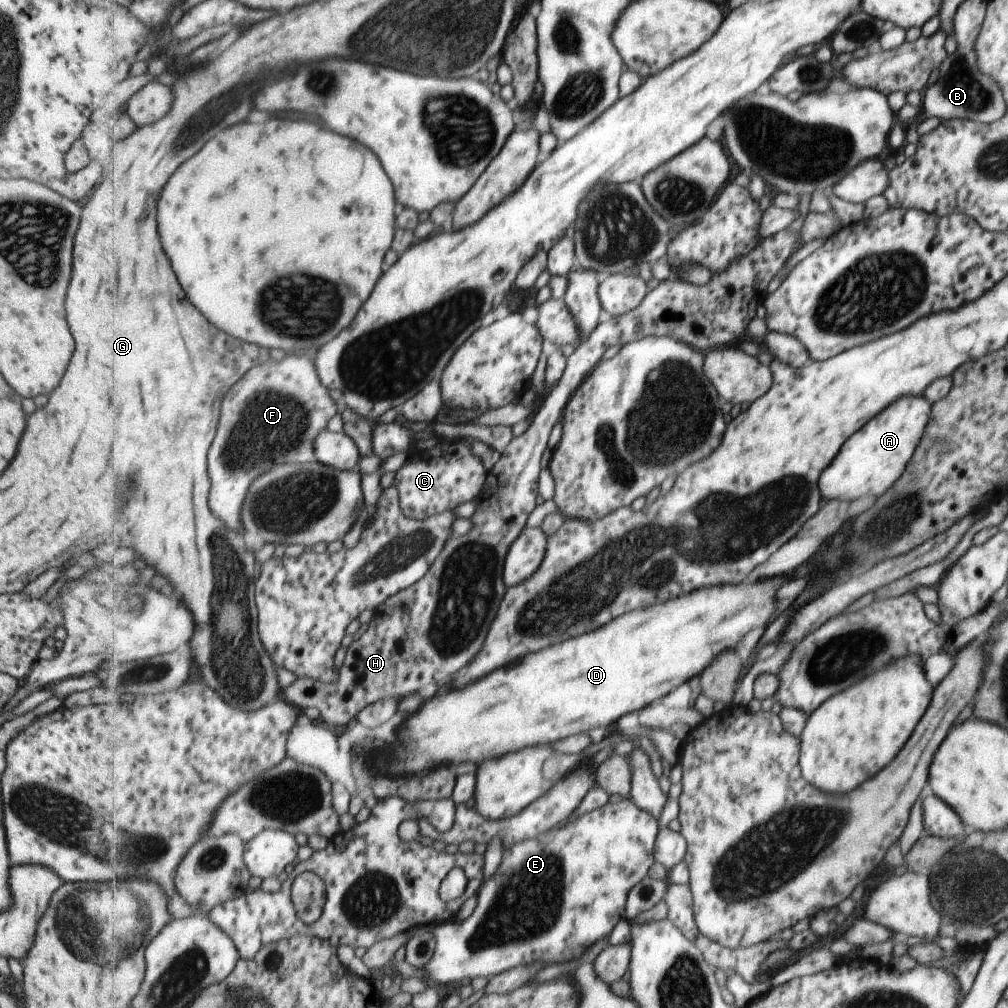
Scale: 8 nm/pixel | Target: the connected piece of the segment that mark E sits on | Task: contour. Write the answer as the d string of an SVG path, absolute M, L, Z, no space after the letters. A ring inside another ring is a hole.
M629 797L624 798L621 802L613 804L609 802L607 805L581 816L573 823L564 824L556 829L551 829L540 837L525 842L519 842L515 848L503 850L502 863L496 872L487 878L482 884L482 888L478 891L478 903L473 913L461 922L461 924L437 924L434 928L434 934L437 938L435 954L431 958L431 962L427 966L423 966L427 974L428 983L432 984L451 984L451 982L463 982L463 980L475 980L475 978L486 978L488 980L497 977L499 974L505 973L507 970L525 966L525 964L555 964L555 962L565 962L565 960L573 960L573 958L581 958L593 944L597 944L599 940L605 940L609 937L613 928L625 918L628 907L629 894L632 893L633 886L637 886L639 882L645 881L651 866L656 862L656 841L660 834L660 824L653 814L649 814L649 810L643 810L641 806L637 806L637 802L633 802Z

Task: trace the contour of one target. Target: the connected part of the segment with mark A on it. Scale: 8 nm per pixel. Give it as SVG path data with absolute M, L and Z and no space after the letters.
M923 396L901 398L901 402L893 402L887 409L877 414L869 426L863 426L841 446L841 454L827 466L825 474L821 474L821 496L825 500L841 500L851 503L858 498L872 495L880 496L901 476L911 454L917 448L925 422L929 420L932 404Z

